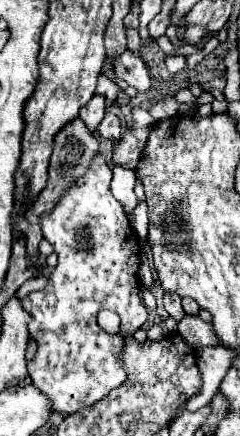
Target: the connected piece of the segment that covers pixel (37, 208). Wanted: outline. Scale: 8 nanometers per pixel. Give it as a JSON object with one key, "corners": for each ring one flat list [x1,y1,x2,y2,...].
{"corners":[[73,118,69,124,65,124,57,136,55,136,55,144,53,144,53,154,49,160,49,178,47,178,47,186,37,194,37,198,31,198,31,204,27,204,23,218,19,218,17,222,17,230,21,232,25,244,27,244,27,258,31,262,35,262,39,258,39,242,43,240,41,234,41,214,51,212,63,198,65,190,69,190,71,186,75,186,75,182,87,172,93,156,99,154,99,142,93,136,93,132,81,122,81,118]]}

